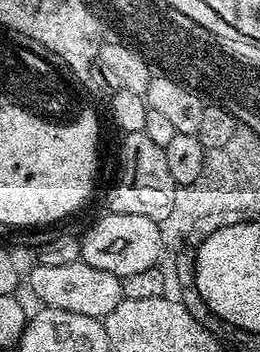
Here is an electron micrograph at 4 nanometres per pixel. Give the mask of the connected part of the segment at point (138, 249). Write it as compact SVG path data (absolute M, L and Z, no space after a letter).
M105 212L82 237L82 259L90 267L102 267L120 278L134 275L134 271L157 268L162 253L160 226L146 215L122 215Z

